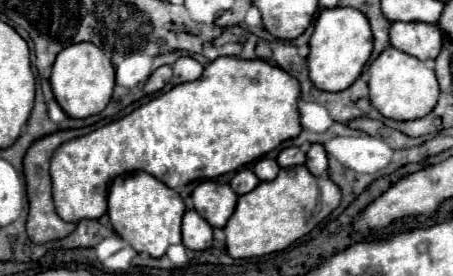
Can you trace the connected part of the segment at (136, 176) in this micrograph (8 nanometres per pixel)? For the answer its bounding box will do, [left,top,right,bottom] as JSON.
[107,172,185,258]

